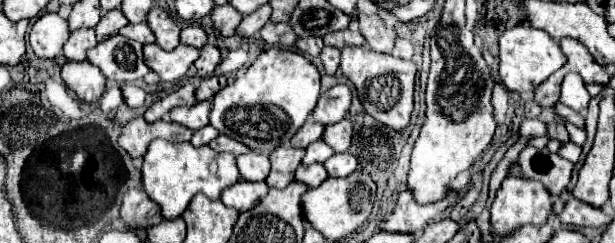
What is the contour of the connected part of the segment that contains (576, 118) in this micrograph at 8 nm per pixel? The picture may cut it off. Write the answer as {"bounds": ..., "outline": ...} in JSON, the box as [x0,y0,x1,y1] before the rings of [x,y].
{"bounds":[556,104,586,128],"outline":[[[556,104],[556,112],[562,114],[562,116],[566,116],[566,118],[568,118],[572,124],[576,124],[578,128],[584,128],[584,126],[586,126],[586,120],[584,120],[584,116],[582,116],[580,112],[574,112],[574,110],[570,110],[570,108],[562,106],[562,104]]]}

